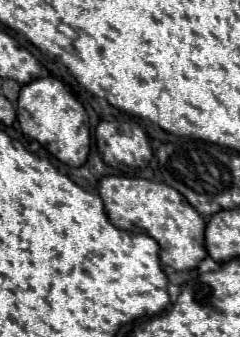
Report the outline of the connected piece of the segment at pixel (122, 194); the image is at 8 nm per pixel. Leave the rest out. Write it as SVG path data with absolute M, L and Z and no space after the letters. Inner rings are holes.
M106 175L98 181L98 195L104 201L104 211L112 225L134 233L146 233L160 245L162 265L188 271L196 269L198 261L204 259L204 219L200 219L198 211L176 189L140 177Z

